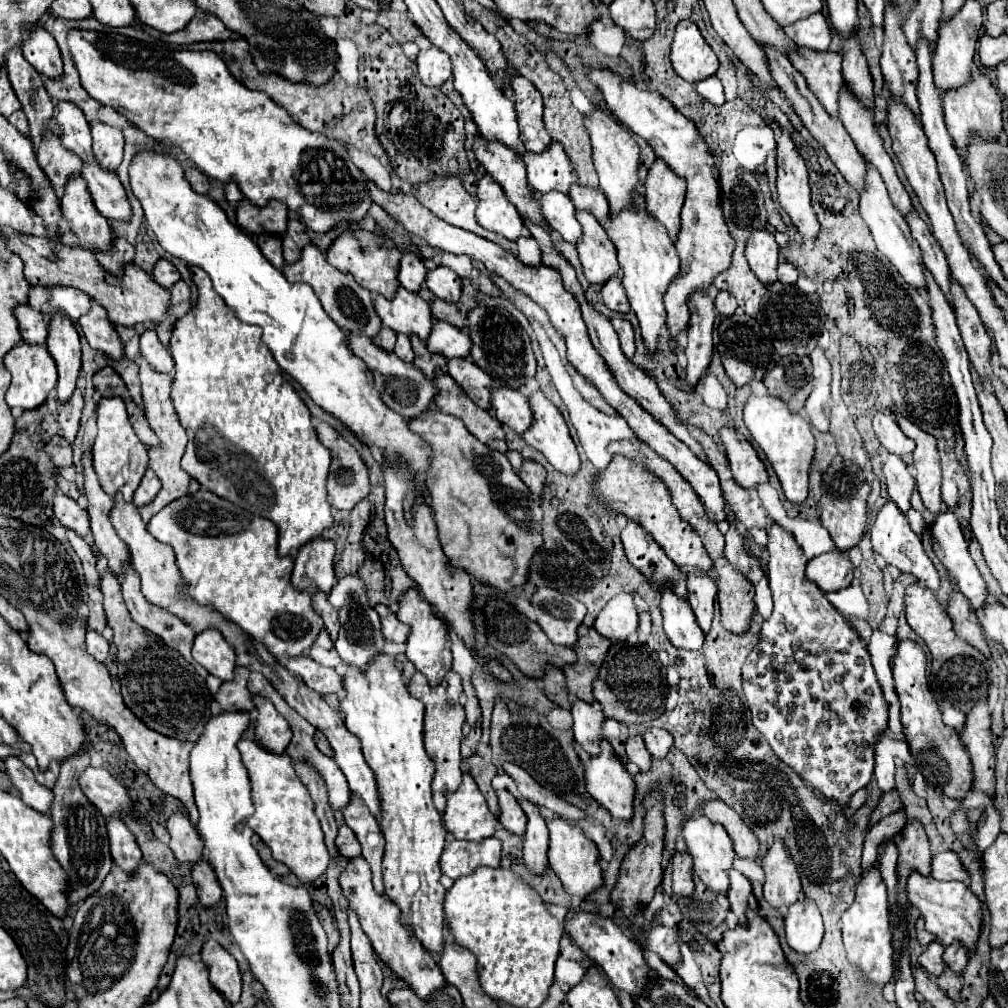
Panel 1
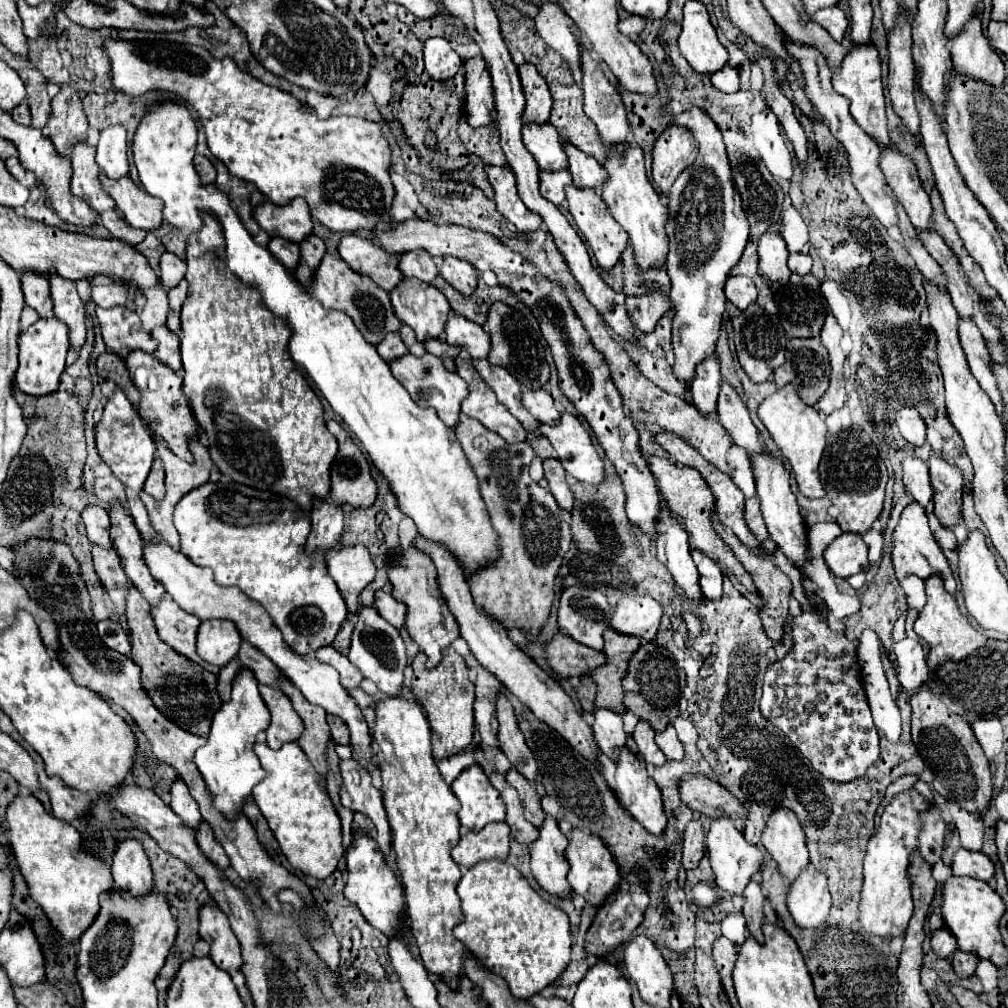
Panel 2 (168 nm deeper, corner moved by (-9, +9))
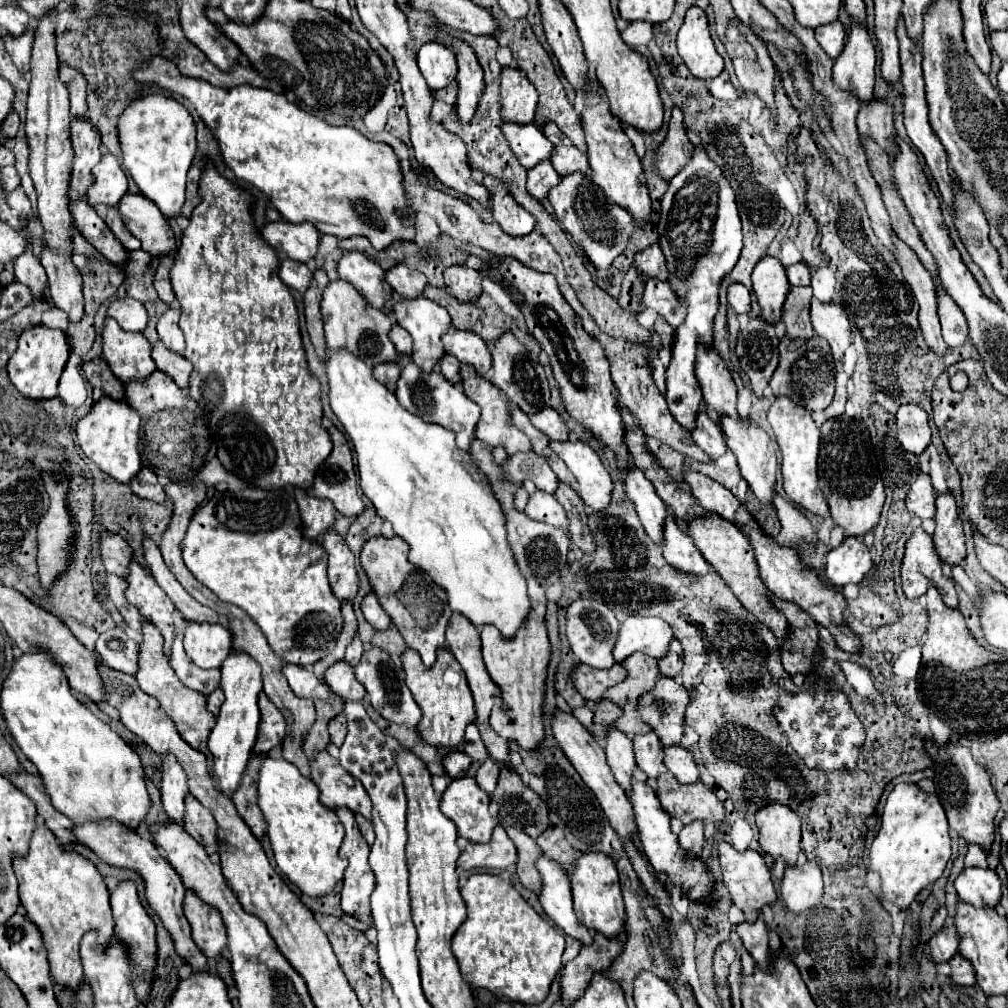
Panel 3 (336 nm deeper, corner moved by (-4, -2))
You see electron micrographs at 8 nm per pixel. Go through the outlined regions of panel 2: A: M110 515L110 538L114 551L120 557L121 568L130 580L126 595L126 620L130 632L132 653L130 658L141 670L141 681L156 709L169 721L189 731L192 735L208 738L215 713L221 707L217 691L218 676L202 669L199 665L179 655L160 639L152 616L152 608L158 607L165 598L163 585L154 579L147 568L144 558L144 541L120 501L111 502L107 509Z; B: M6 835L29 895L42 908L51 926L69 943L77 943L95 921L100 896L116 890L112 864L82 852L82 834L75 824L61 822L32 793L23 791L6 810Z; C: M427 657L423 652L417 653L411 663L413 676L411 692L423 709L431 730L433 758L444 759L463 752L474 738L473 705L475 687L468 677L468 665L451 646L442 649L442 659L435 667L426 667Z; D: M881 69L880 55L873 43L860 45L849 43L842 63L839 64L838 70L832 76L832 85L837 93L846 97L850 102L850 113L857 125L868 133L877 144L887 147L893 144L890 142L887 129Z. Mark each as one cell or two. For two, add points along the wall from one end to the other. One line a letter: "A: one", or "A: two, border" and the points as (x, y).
A: two, border (131, 585), (136, 588), (152, 607)
B: one
C: one
D: one

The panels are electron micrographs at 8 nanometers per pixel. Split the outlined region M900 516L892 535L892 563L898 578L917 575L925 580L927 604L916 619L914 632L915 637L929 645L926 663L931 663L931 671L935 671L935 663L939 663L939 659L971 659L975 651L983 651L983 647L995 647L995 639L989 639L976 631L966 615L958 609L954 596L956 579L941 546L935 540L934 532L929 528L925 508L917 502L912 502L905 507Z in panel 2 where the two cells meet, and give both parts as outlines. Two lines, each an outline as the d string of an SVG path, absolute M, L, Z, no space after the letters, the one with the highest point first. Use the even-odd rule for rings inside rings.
M912 502L905 507L900 516L901 518L892 535L892 563L898 578L917 575L917 577L925 580L931 577L931 575L939 575L942 581L944 581L944 589L950 593L950 595L954 595L954 593L956 593L956 579L953 577L953 572L949 568L950 564L941 546L937 543L937 540L935 540L934 532L929 528L925 508L921 507L917 502Z
M939 575L925 579L925 590L927 604L916 619L914 632L915 637L929 645L926 663L931 663L931 671L935 671L935 663L939 663L939 659L971 659L975 651L983 651L983 647L995 647L995 639L976 631L966 615L961 613L955 596L944 589L944 581Z

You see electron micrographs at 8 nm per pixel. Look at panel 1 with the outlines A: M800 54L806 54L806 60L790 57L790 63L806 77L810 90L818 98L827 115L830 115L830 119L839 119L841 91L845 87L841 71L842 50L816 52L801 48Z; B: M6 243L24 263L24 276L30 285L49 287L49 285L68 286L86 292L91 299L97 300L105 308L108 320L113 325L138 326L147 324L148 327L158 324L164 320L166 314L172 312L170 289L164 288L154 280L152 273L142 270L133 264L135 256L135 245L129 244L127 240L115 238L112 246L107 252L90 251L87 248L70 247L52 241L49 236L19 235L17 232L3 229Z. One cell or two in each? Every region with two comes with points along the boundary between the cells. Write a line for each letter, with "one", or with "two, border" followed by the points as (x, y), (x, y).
A: one
B: two, border (95, 253), (95, 259), (98, 263), (116, 278), (119, 278), (132, 262)

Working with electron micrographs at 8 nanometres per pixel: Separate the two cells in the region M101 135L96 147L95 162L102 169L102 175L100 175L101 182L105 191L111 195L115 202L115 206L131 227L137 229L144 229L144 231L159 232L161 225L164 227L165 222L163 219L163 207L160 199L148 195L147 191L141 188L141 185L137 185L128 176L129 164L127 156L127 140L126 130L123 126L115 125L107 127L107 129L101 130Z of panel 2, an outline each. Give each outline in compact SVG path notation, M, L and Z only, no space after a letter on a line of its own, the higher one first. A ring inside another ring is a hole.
M115 125L101 130L100 133L95 162L102 169L102 174L113 180L128 176L126 130L123 126Z
M105 174L100 175L101 182L105 191L111 195L115 202L115 206L131 227L137 229L144 229L144 231L159 232L161 225L164 227L165 222L163 219L163 207L160 199L148 195L147 191L141 188L141 185L137 185L131 180L131 177L125 176L122 179L113 180L108 179Z

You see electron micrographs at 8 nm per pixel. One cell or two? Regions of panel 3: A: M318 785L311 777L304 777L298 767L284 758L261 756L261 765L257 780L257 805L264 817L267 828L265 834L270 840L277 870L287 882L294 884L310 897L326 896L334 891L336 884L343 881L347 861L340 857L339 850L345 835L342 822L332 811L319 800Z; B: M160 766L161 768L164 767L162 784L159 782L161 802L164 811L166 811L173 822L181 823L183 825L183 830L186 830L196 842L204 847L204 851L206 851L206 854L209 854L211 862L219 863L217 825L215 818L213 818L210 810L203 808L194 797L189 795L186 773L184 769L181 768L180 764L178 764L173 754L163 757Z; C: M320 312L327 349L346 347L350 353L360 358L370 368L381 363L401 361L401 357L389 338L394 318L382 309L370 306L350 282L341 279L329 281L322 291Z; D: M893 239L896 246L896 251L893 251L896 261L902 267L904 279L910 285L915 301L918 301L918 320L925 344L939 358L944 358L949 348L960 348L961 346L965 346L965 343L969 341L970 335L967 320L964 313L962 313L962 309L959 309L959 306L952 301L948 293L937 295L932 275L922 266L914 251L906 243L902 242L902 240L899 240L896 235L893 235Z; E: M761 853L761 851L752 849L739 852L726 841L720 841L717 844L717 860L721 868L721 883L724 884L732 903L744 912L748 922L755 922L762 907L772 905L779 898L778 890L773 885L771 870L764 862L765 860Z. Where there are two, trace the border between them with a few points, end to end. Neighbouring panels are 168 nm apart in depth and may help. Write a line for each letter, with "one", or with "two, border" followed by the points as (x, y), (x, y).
A: one
B: two, border (189, 795), (184, 800), (185, 814), (182, 823)
C: one
D: two, border (937, 295), (937, 316), (939, 318), (941, 335), (943, 341), (949, 347)
E: one

